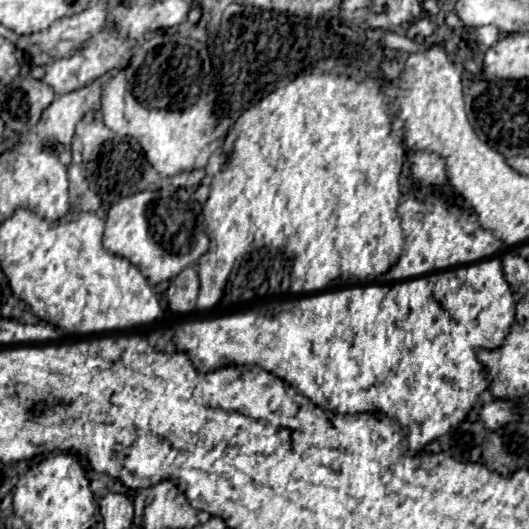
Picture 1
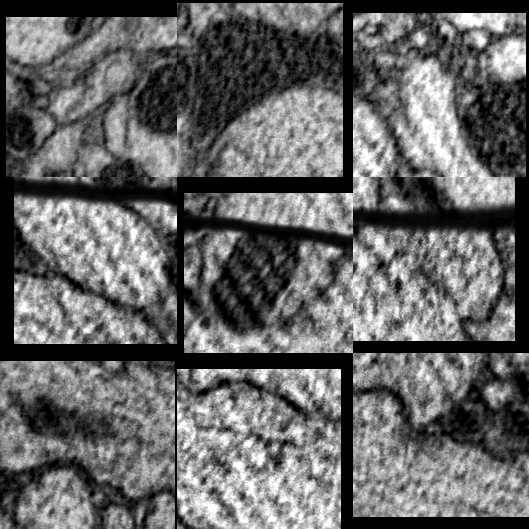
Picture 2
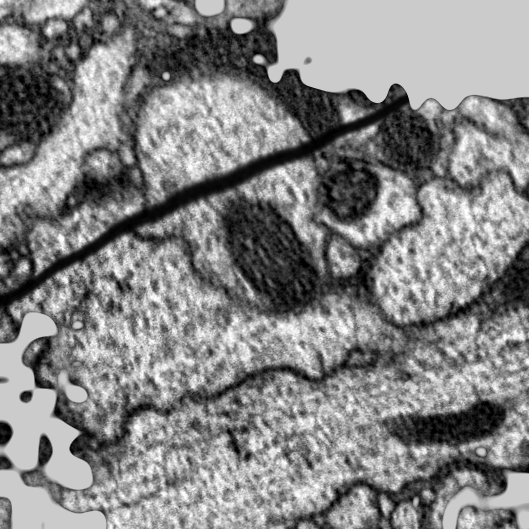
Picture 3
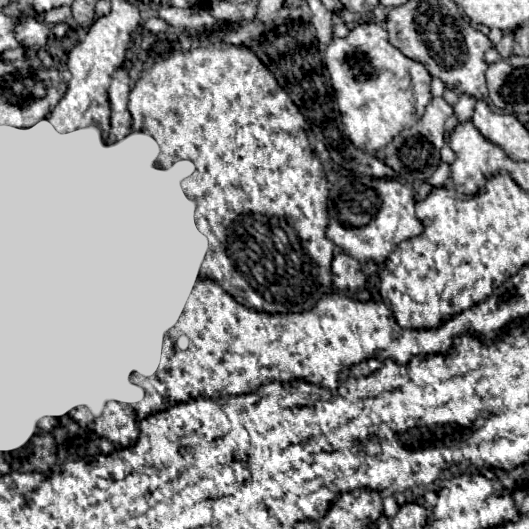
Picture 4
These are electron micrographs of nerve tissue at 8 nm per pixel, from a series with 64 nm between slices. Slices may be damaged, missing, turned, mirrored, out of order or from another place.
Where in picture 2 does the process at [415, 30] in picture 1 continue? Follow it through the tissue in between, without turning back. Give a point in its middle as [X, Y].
[417, 39]

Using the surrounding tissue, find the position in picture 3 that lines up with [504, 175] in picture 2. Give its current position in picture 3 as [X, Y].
[25, 148]

